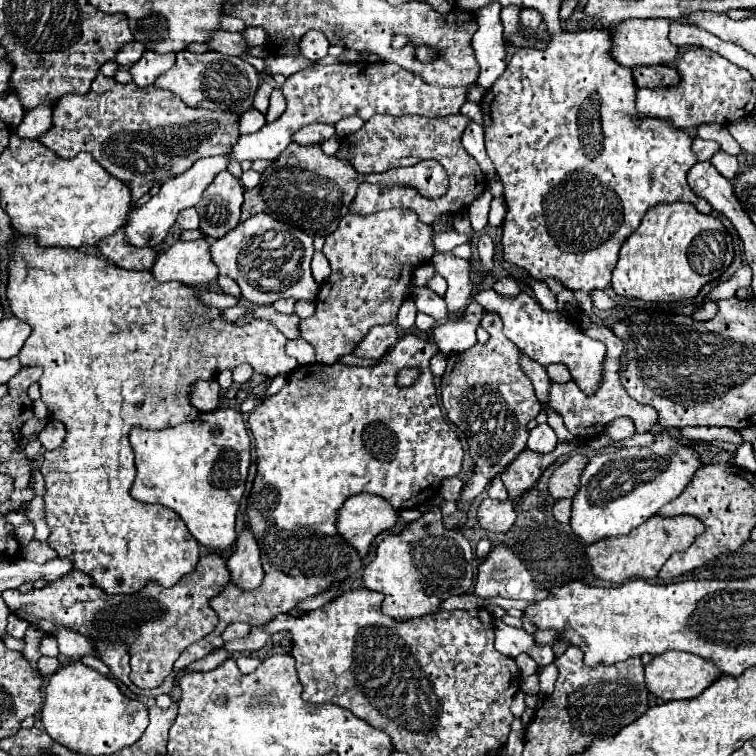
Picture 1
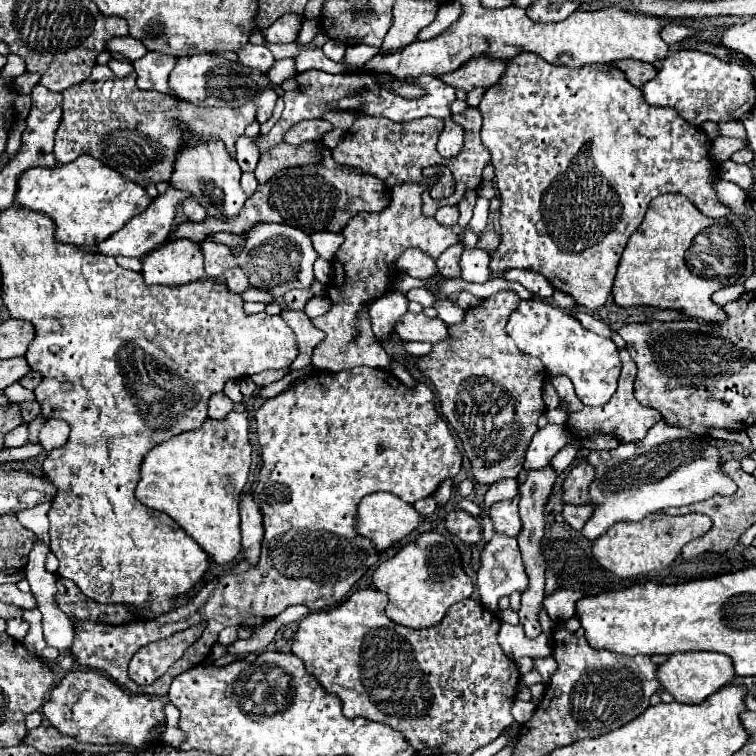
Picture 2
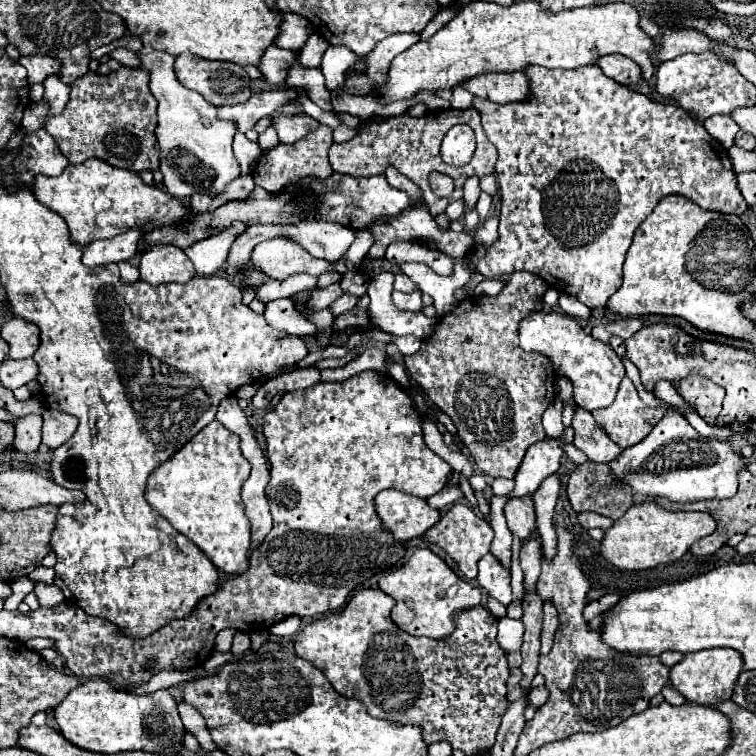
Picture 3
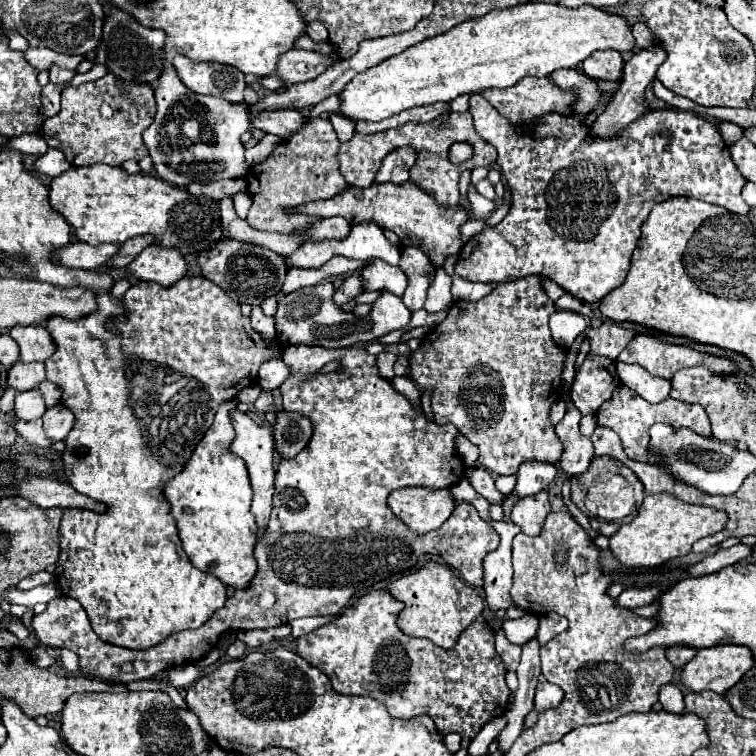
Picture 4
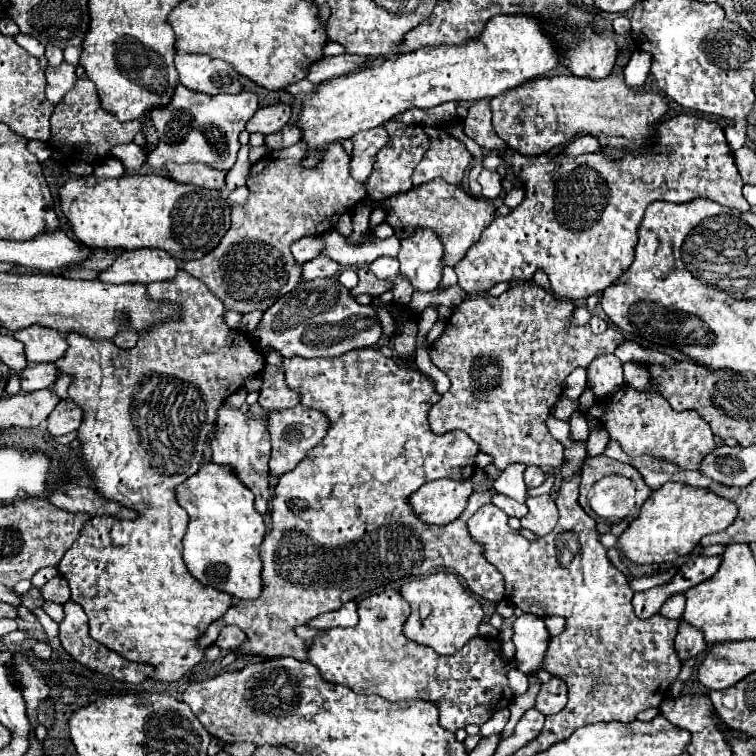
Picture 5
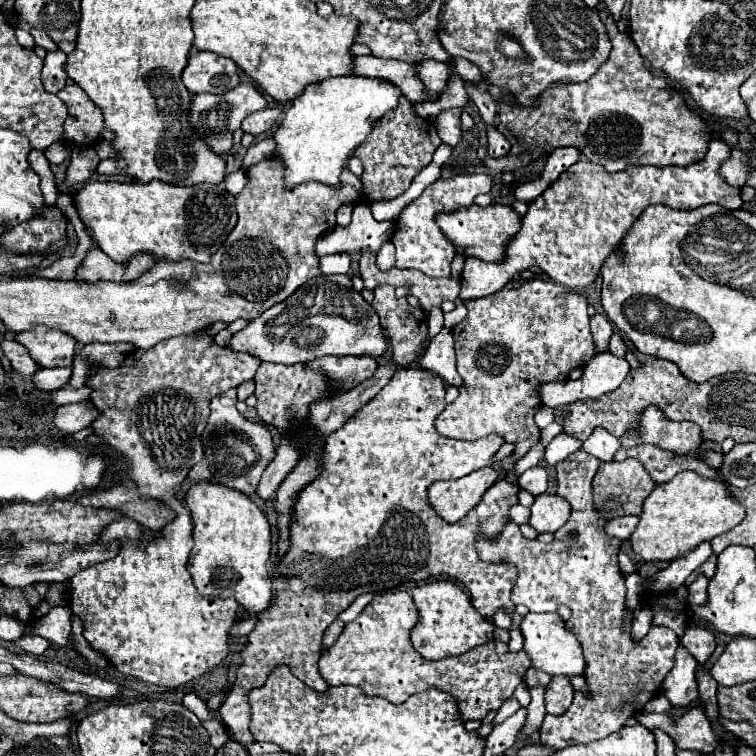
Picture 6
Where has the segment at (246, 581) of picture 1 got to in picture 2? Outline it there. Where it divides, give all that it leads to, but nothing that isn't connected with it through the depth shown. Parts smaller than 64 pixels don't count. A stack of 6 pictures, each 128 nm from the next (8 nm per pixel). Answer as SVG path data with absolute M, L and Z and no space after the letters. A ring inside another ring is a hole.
M244 494L242 502L240 502L240 516L242 516L242 522L240 522L242 554L250 566L256 566L256 560L260 556L264 528L262 528L262 516L260 516L258 504L254 502L254 498L250 494Z

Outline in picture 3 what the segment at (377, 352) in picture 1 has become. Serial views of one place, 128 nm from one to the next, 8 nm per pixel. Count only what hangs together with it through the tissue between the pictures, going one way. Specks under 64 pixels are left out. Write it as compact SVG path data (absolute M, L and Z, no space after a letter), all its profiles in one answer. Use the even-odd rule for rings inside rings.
M394 292L392 294L392 304L400 310L412 310L412 312L418 312L422 310L422 300L420 300L420 292L414 292L414 294L402 294L402 292Z

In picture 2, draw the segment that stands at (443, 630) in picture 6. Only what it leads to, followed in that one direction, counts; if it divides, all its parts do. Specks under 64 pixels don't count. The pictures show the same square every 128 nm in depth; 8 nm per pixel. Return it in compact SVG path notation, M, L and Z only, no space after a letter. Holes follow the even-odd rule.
M422 532L392 558L380 564L372 576L374 588L388 594L386 616L408 628L428 628L444 618L444 612L474 592L474 584L462 568L458 546L438 532Z

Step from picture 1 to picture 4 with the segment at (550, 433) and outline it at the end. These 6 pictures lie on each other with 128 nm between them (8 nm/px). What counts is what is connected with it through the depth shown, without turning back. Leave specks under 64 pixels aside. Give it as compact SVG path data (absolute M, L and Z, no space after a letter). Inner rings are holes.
M595 415L583 416L580 421L580 433L586 437L591 437L595 428L598 426L597 418ZM538 460L524 462L524 464L520 464L516 478L518 478L518 482L516 482L516 488L512 492L514 496L520 498L520 496L538 494L556 478L556 464L538 462Z

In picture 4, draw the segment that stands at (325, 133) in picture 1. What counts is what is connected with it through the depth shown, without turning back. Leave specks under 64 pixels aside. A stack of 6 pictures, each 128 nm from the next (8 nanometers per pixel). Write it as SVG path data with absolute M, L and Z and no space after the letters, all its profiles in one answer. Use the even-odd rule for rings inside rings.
M276 110L276 112L260 112L260 116L256 116L252 124L254 128L280 136L282 140L288 140L294 132L298 132L304 126L304 122L306 116L298 110Z

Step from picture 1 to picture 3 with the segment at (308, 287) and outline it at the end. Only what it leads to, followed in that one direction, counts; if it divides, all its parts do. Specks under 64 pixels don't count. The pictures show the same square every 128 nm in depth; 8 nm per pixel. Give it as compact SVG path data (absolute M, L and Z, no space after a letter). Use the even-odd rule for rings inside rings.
M224 232L224 234L212 234L204 240L198 240L196 244L188 246L184 252L188 254L188 258L192 260L196 274L200 276L212 276L218 274L226 262L226 254L232 242L232 232ZM276 236L260 242L250 256L252 268L264 272L272 280L284 280L292 274L306 272L310 276L320 276L330 268L330 262L310 256L298 242L288 236Z

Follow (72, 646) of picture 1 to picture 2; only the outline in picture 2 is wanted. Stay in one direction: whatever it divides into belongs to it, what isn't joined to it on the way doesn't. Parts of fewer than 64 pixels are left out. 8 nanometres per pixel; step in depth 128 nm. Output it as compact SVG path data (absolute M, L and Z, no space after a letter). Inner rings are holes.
M38 548L30 552L28 558L28 566L26 566L26 578L30 582L32 594L36 598L48 598L48 604L56 604L54 602L54 594L56 594L56 580L50 576L50 572L44 568L44 556L46 556L48 548ZM58 610L58 614L44 616L44 638L48 646L58 648L60 652L70 650L74 640L74 624L72 620Z

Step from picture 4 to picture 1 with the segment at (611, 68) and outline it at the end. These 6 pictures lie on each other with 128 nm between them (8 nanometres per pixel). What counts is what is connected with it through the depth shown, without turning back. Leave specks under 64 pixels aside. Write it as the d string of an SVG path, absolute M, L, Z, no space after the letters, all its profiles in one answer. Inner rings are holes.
M634 68L634 82L638 88L674 88L680 84L676 68Z

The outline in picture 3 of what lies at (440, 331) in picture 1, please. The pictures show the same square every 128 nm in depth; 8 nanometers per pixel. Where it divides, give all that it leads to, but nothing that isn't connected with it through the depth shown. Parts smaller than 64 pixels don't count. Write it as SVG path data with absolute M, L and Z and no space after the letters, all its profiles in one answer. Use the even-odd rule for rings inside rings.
M380 272L372 277L367 294L370 305L367 309L372 324L384 332L406 336L412 334L416 338L426 338L436 328L436 318L428 318L422 312L404 312L390 304L390 294L394 290L394 274Z

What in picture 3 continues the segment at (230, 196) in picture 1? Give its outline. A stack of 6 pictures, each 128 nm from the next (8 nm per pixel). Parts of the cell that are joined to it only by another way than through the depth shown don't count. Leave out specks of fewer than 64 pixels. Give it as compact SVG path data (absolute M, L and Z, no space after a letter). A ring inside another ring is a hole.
M140 52L140 68L150 74L150 92L158 100L156 138L162 150L160 172L164 174L166 190L176 198L188 198L196 192L218 196L226 186L240 176L240 166L232 154L232 136L236 126L230 120L218 120L216 108L200 94L186 90L174 76L174 56L168 52Z

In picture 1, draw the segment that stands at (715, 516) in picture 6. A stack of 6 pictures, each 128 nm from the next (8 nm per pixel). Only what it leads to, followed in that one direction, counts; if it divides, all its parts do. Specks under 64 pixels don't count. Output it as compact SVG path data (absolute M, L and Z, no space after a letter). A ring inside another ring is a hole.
M652 516L638 528L634 528L628 536L600 540L586 548L586 556L592 566L592 574L600 580L622 584L630 578L650 580L664 566L672 552L684 552L690 548L694 538L704 532L704 524L694 516Z

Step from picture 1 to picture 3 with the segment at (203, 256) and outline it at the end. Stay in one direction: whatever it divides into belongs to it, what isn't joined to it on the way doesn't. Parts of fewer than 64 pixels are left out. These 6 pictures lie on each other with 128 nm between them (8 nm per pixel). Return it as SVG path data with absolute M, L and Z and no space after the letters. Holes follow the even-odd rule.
M158 244L148 248L140 258L140 278L148 284L164 282L188 282L196 276L194 266L190 264L184 250L172 244Z

